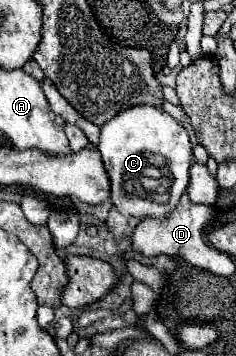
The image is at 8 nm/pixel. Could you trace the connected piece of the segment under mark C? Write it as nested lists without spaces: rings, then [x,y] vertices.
[[[134,106],[128,112],[120,112],[102,126],[98,150],[112,184],[110,202],[122,214],[164,218],[178,204],[194,160],[192,144],[188,132],[162,108]]]

